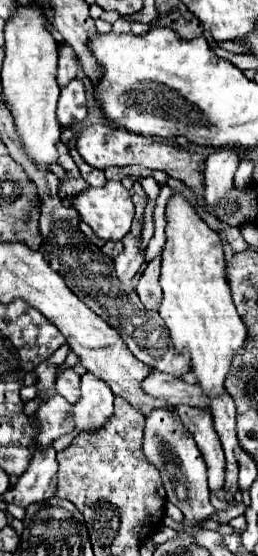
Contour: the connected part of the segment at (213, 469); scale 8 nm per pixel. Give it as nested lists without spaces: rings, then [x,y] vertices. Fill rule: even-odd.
[[[179,405],[175,409],[177,409],[183,425],[191,431],[191,435],[207,463],[209,489],[221,491],[223,481],[225,481],[225,457],[223,457],[223,447],[217,437],[217,431],[213,429],[211,411],[203,413],[203,409],[189,407],[189,405]]]

